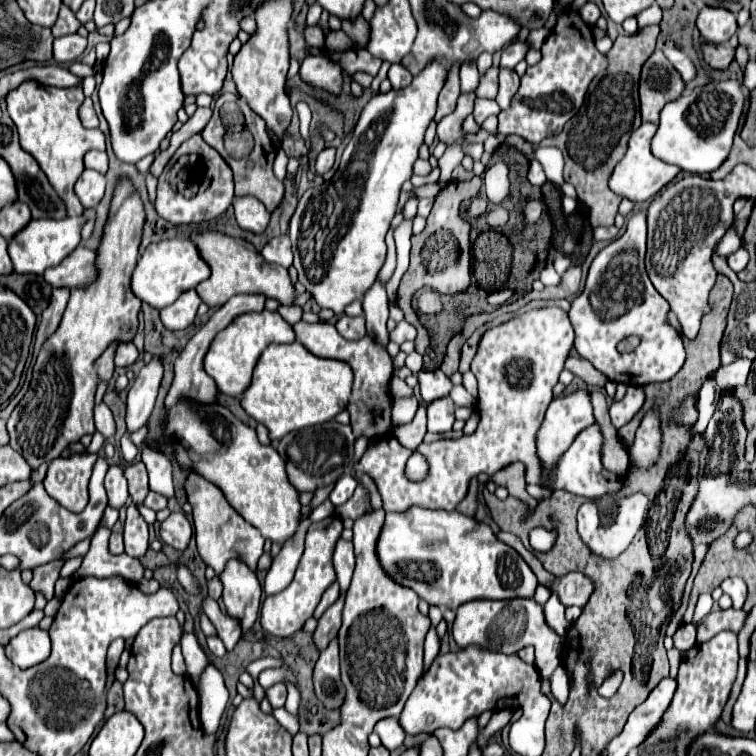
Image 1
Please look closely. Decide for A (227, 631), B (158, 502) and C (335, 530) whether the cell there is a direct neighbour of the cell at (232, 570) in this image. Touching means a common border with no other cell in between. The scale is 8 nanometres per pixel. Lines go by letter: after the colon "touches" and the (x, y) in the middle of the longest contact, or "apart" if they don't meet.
A: touches (238, 619)
B: apart
C: touches (260, 608)

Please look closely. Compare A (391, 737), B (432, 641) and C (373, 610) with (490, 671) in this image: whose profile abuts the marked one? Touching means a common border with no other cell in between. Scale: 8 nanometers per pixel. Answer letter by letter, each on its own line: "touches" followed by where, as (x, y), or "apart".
A: touches (401, 726)
B: touches (431, 662)
C: touches (414, 688)

